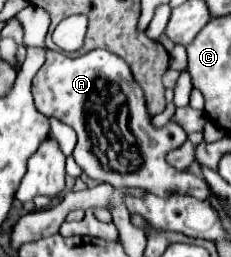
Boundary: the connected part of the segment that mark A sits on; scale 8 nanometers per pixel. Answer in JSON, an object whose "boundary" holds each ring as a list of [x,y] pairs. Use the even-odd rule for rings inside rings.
{"boundary":[[[46,50],[46,62],[42,64],[42,68],[38,70],[38,74],[32,80],[32,96],[34,96],[34,106],[38,108],[38,112],[42,112],[48,118],[58,118],[62,124],[68,124],[76,130],[78,144],[74,150],[74,160],[78,162],[78,166],[82,166],[84,174],[88,174],[90,178],[108,182],[114,186],[146,188],[148,192],[154,192],[156,196],[168,196],[172,192],[188,194],[194,198],[212,196],[212,190],[206,184],[206,180],[190,172],[180,172],[164,160],[166,152],[175,150],[180,147],[180,144],[184,144],[187,134],[178,124],[166,124],[164,128],[154,128],[150,124],[152,118],[146,112],[144,92],[134,82],[128,64],[120,56],[108,50],[92,50],[78,58],[70,58],[60,52]]]}

